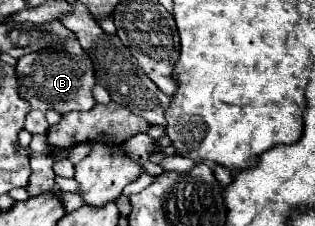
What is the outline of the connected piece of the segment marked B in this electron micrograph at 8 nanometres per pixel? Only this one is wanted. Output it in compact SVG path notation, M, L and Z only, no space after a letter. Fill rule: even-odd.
M70 39L66 47L60 49L42 49L20 57L16 73L20 81L20 95L30 103L30 113L26 115L26 125L24 125L24 129L30 133L48 131L50 125L44 117L48 109L56 109L58 113L64 115L68 111L90 111L96 105L90 91L96 85L94 67L90 57L84 53L84 49L76 39Z

